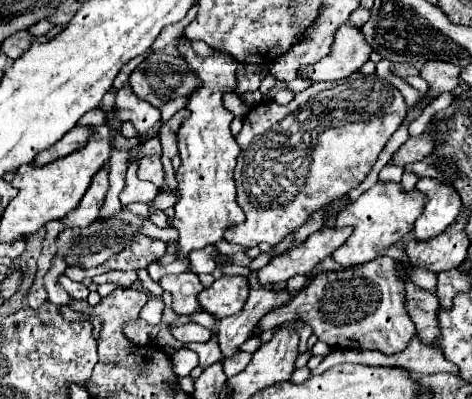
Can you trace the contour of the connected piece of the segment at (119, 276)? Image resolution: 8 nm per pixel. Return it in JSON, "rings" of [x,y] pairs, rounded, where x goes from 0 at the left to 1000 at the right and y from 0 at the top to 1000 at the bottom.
{"rings":[[[229,679],[216,689],[203,689],[195,704],[199,709],[250,709],[258,719],[275,719],[280,709],[288,709],[288,684],[284,679]]]}

